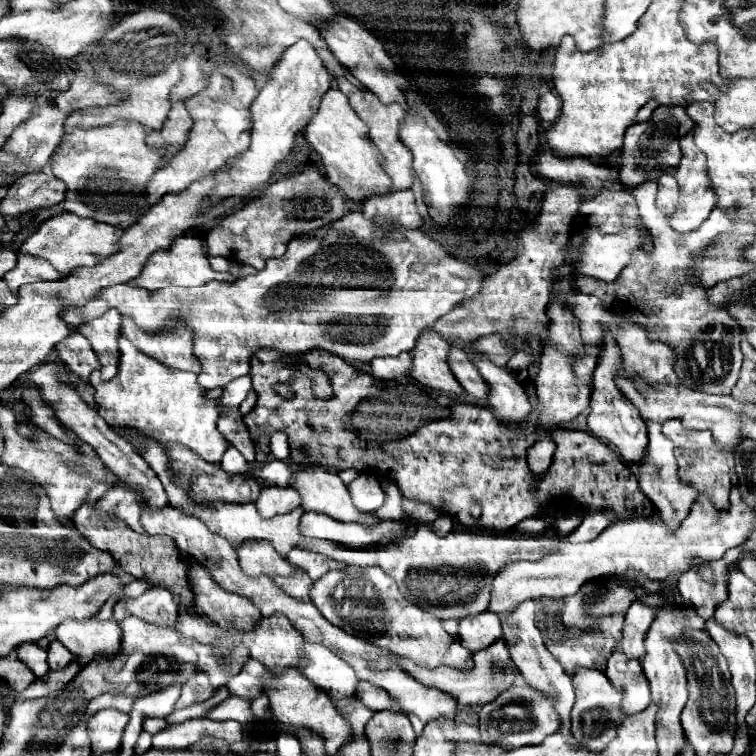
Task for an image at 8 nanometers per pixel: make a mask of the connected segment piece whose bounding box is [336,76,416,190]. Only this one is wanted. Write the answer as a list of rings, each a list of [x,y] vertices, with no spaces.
[[[346,76],[342,78],[336,78],[336,84],[338,88],[348,96],[350,100],[350,106],[356,110],[356,114],[368,122],[368,128],[370,128],[370,138],[372,142],[378,146],[378,150],[386,156],[386,170],[394,182],[394,188],[396,190],[410,190],[414,180],[416,180],[416,172],[412,170],[412,152],[400,142],[400,118],[406,116],[406,112],[402,110],[400,104],[390,104],[390,106],[384,106],[376,94],[372,92],[366,92],[366,90],[360,90],[356,88]]]

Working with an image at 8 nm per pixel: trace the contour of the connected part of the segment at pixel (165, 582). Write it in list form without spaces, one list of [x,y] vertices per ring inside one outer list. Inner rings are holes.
[[[94,502],[82,504],[82,508],[74,516],[74,524],[82,532],[82,536],[88,538],[88,542],[92,546],[96,546],[98,550],[110,552],[112,558],[122,566],[124,572],[128,572],[136,580],[146,580],[154,588],[172,590],[172,594],[176,594],[178,606],[184,612],[198,612],[196,604],[194,604],[192,584],[190,584],[190,578],[188,578],[190,564],[188,564],[188,558],[184,558],[188,554],[184,554],[182,550],[178,550],[178,546],[174,544],[172,538],[168,538],[168,536],[136,534],[124,522],[108,518],[108,516],[100,516],[96,512],[96,504]]]

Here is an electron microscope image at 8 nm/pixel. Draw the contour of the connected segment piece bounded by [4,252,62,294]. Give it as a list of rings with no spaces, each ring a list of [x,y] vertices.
[[[18,252],[18,266],[4,276],[4,282],[16,294],[22,284],[40,280],[58,280],[58,278],[62,278],[62,274],[50,262],[42,258],[30,258]]]

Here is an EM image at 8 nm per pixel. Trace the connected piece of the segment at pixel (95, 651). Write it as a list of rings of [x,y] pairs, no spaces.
[[[66,620],[56,628],[56,638],[82,662],[114,658],[122,650],[122,630],[116,620]]]

